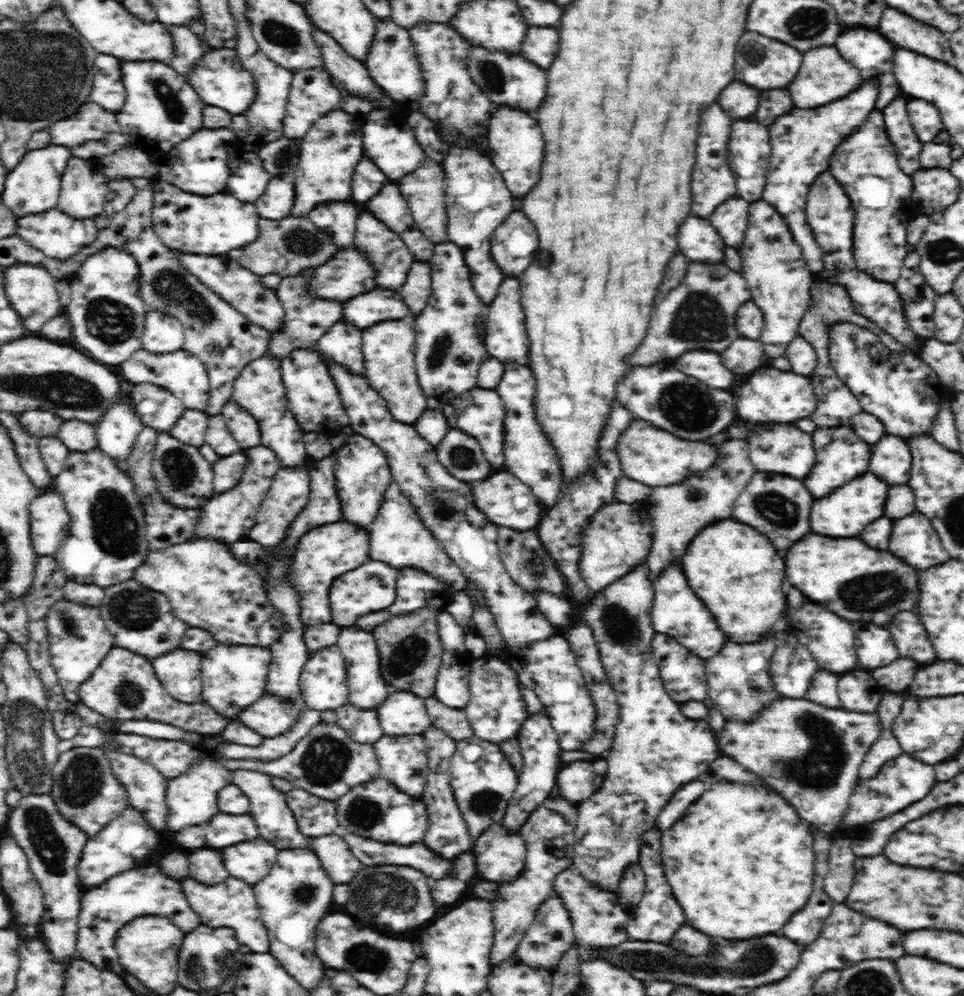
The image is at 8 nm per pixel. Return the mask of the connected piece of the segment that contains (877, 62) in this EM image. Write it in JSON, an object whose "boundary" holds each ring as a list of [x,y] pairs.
{"boundary":[[[854,30],[836,42],[840,54],[860,70],[864,78],[892,72],[894,46],[878,32]]]}

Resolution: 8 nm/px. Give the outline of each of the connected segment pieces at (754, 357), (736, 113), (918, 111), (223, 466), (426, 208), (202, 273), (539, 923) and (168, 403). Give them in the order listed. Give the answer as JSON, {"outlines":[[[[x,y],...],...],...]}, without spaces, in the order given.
{"outlines":[[[[746,337],[738,338],[732,342],[722,354],[722,362],[734,374],[746,374],[760,366],[767,366],[768,356],[765,354],[763,344],[759,340],[752,340]]],[[[736,80],[726,90],[722,90],[722,94],[718,96],[718,104],[732,118],[748,118],[754,116],[758,108],[758,96],[758,90]]],[[[922,99],[908,102],[908,114],[922,142],[932,142],[940,132],[944,132],[939,110],[935,106],[930,106],[930,102]]],[[[243,451],[234,453],[229,457],[221,457],[213,465],[212,494],[222,494],[234,488],[242,478],[247,456]]],[[[427,158],[425,160],[418,170],[399,178],[396,185],[410,207],[415,225],[423,232],[424,237],[435,244],[447,243],[447,204],[443,170],[436,161]]],[[[173,251],[173,255],[180,259],[189,274],[192,274],[204,286],[209,287],[219,298],[229,303],[250,322],[269,331],[278,330],[284,324],[285,311],[278,299],[277,291],[262,287],[261,278],[240,266],[238,262],[230,260],[230,257],[226,255],[202,256],[178,251]]],[[[556,893],[554,897],[546,898],[542,902],[534,917],[534,922],[528,927],[525,936],[522,937],[514,951],[514,956],[529,967],[554,971],[554,968],[559,965],[559,959],[563,957],[562,954],[574,942],[576,942],[576,938],[570,913],[565,907],[564,901]]],[[[153,383],[134,386],[130,398],[143,426],[158,431],[158,434],[170,432],[187,409],[177,396]]]]}

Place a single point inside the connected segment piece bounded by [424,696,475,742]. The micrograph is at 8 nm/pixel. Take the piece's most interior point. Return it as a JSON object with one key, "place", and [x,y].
{"place":[452,720]}

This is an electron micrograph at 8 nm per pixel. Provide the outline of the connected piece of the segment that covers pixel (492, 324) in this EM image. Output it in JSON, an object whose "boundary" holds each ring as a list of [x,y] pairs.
{"boundary":[[[505,277],[500,284],[497,296],[487,310],[486,336],[484,343],[487,351],[498,360],[511,363],[521,363],[527,368],[531,367],[529,357],[530,339],[525,325],[525,314],[521,306],[520,283],[516,277]]]}

